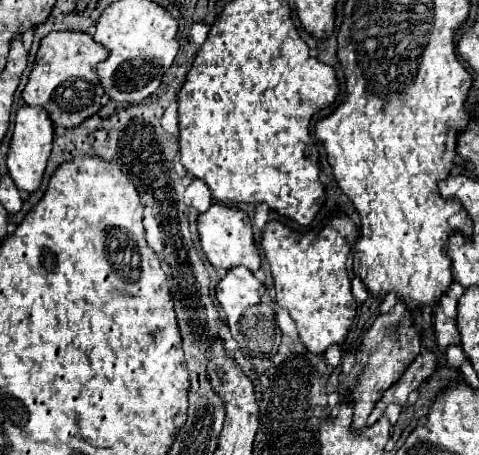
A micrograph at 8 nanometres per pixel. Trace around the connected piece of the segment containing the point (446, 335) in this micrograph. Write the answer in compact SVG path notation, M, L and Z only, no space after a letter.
M440 303L434 305L434 319L436 319L436 321L434 321L434 329L436 329L436 337L438 337L438 347L446 351L446 347L448 347L450 343L458 343L458 341L460 341L456 323L444 315Z

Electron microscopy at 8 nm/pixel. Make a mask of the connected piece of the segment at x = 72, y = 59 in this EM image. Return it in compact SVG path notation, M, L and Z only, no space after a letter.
M52 31L40 41L28 83L22 97L28 105L44 107L54 125L76 127L84 119L92 117L100 109L104 89L96 75L96 65L108 57L108 51L100 47L90 33L82 31Z

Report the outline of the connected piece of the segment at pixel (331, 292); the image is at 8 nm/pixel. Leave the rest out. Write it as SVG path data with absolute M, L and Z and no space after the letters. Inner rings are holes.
M342 213L334 215L328 225L314 233L314 231L292 231L280 221L268 221L262 231L262 251L270 263L274 289L276 289L276 301L282 309L290 313L290 317L296 323L300 341L312 351L312 353L324 353L328 345L344 343L346 333L352 325L352 319L357 315L357 302L350 293L350 273L348 273L348 257L350 257L350 245L354 243L356 226L349 217Z

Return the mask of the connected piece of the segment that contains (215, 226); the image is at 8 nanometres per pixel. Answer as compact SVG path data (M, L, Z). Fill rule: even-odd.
M210 205L208 211L198 215L198 235L200 235L200 245L202 251L206 253L206 259L214 267L230 269L236 265L244 265L250 271L256 271L260 267L260 255L254 245L254 235L252 235L252 223L248 215L238 209L238 207L226 207L226 205Z

